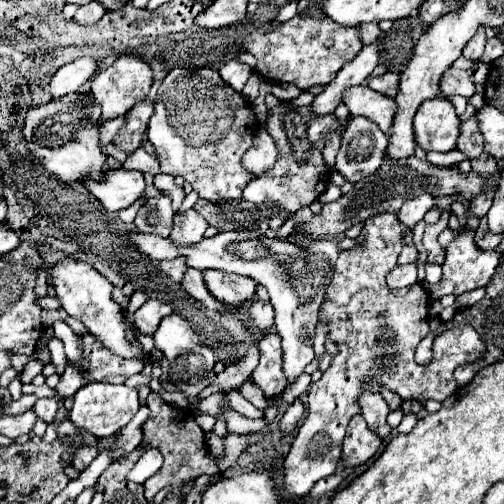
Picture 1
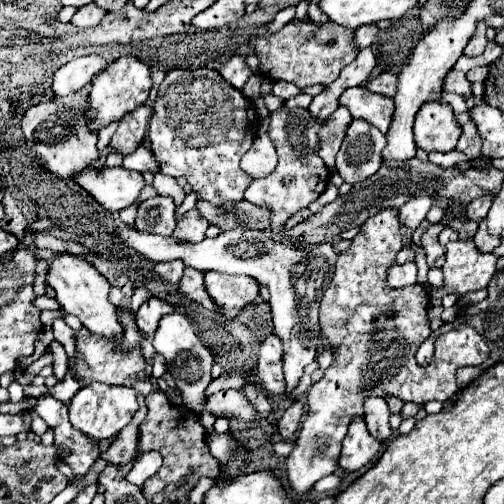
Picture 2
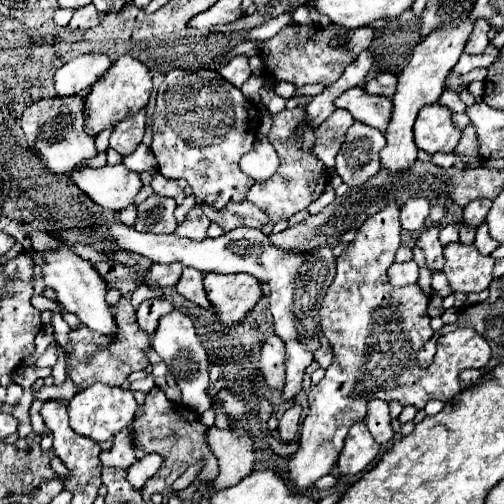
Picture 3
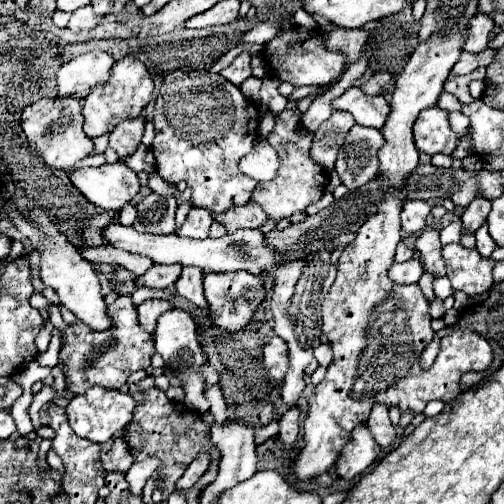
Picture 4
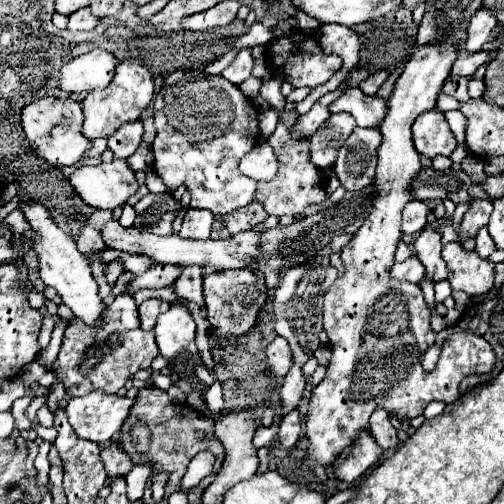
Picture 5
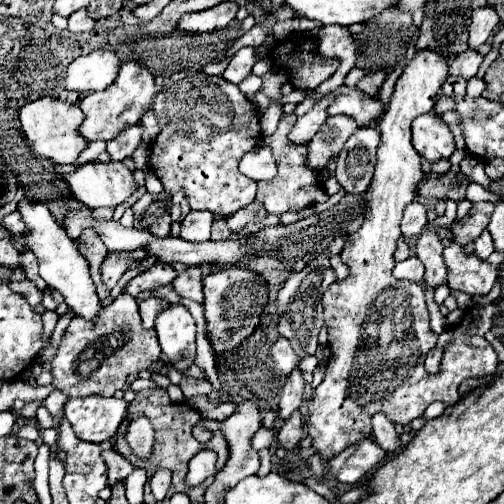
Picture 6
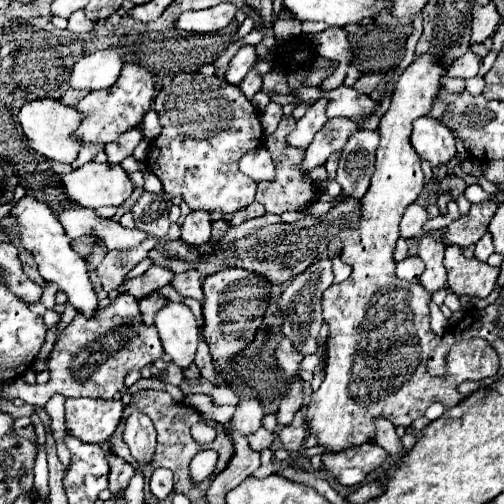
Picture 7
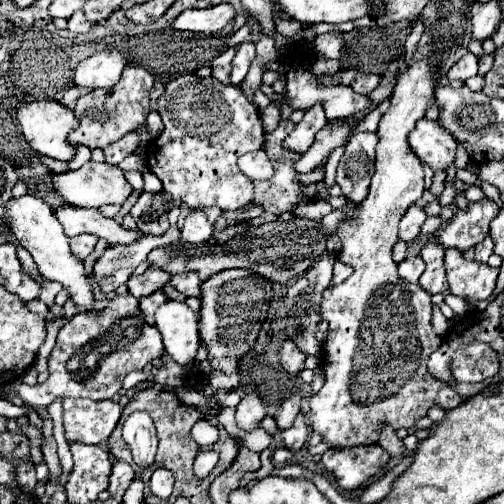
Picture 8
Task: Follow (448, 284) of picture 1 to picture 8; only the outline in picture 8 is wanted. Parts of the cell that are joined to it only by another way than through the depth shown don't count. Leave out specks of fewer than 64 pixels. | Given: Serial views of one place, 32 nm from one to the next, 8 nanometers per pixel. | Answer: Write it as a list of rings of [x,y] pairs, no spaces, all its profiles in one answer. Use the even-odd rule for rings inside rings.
[[[458,248],[446,250],[444,264],[452,294],[470,300],[486,300],[494,292],[498,268],[490,268],[488,264],[480,264],[476,260],[466,260]]]

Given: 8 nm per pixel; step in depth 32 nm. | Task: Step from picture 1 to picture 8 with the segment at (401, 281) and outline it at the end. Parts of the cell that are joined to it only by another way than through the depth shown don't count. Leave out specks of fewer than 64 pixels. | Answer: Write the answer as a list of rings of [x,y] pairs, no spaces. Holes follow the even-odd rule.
[[[420,256],[406,258],[406,260],[402,260],[398,264],[398,274],[400,274],[402,280],[408,280],[408,282],[414,282],[416,284],[422,272],[424,272],[424,262],[422,262]]]

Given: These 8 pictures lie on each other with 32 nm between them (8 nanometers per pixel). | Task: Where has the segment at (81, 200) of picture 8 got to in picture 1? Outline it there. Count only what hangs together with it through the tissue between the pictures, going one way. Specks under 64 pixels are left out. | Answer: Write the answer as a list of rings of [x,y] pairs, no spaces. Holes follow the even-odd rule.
[[[108,170],[108,176],[100,182],[84,180],[82,182],[98,200],[100,204],[110,210],[118,212],[128,208],[134,200],[138,200],[146,188],[144,176],[138,170]]]

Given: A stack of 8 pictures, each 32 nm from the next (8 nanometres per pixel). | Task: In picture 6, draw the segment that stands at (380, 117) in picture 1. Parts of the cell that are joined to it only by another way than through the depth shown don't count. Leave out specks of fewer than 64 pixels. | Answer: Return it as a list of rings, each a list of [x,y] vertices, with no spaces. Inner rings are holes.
[[[340,86],[336,92],[336,100],[328,106],[328,114],[348,114],[356,120],[358,126],[370,126],[378,122],[384,114],[384,104],[376,96],[368,96],[358,88]]]

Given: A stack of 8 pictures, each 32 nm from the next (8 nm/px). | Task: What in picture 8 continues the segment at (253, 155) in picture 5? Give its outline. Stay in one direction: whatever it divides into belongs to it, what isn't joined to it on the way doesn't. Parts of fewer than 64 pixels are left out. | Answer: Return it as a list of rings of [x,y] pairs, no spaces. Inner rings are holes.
[[[264,148],[240,156],[238,166],[240,166],[240,170],[242,170],[248,178],[252,178],[254,182],[256,182],[256,180],[270,180],[270,178],[274,176],[272,162],[270,162],[268,154],[264,152]]]

